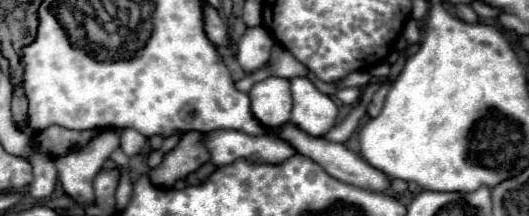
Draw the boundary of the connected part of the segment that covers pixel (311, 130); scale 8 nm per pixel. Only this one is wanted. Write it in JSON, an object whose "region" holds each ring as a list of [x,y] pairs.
{"region":[[[307,77],[291,79],[291,95],[291,123],[295,123],[295,127],[303,127],[307,135],[323,137],[335,125],[337,105],[331,101],[331,97],[317,91]]]}

